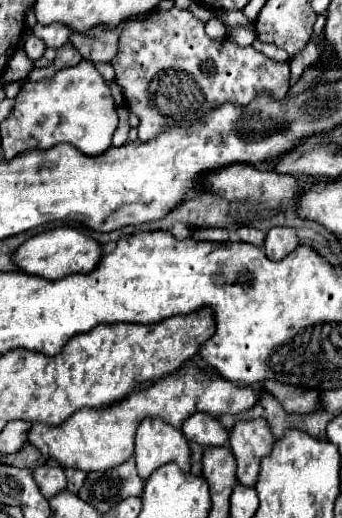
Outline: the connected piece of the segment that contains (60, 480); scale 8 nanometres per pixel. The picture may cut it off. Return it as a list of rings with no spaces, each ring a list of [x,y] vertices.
[[[43,464],[43,466],[33,468],[33,478],[35,478],[35,482],[45,498],[65,490],[65,486],[67,486],[65,472],[57,464]]]

